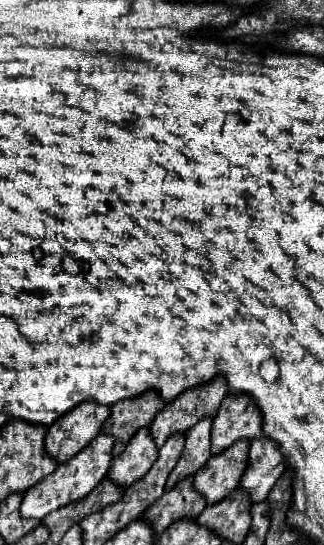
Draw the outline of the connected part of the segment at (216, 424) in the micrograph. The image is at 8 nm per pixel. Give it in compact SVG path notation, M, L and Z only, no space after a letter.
M227 395L211 427L211 455L223 453L233 443L261 437L261 413L247 395Z

